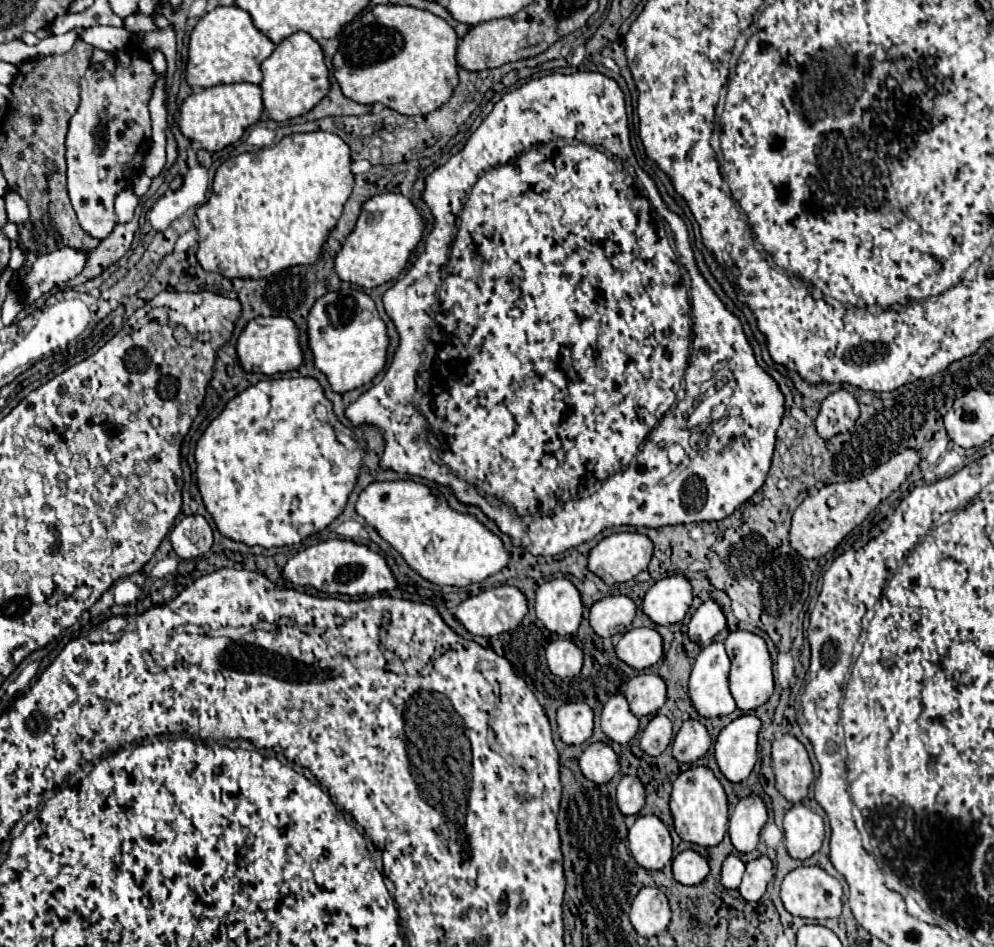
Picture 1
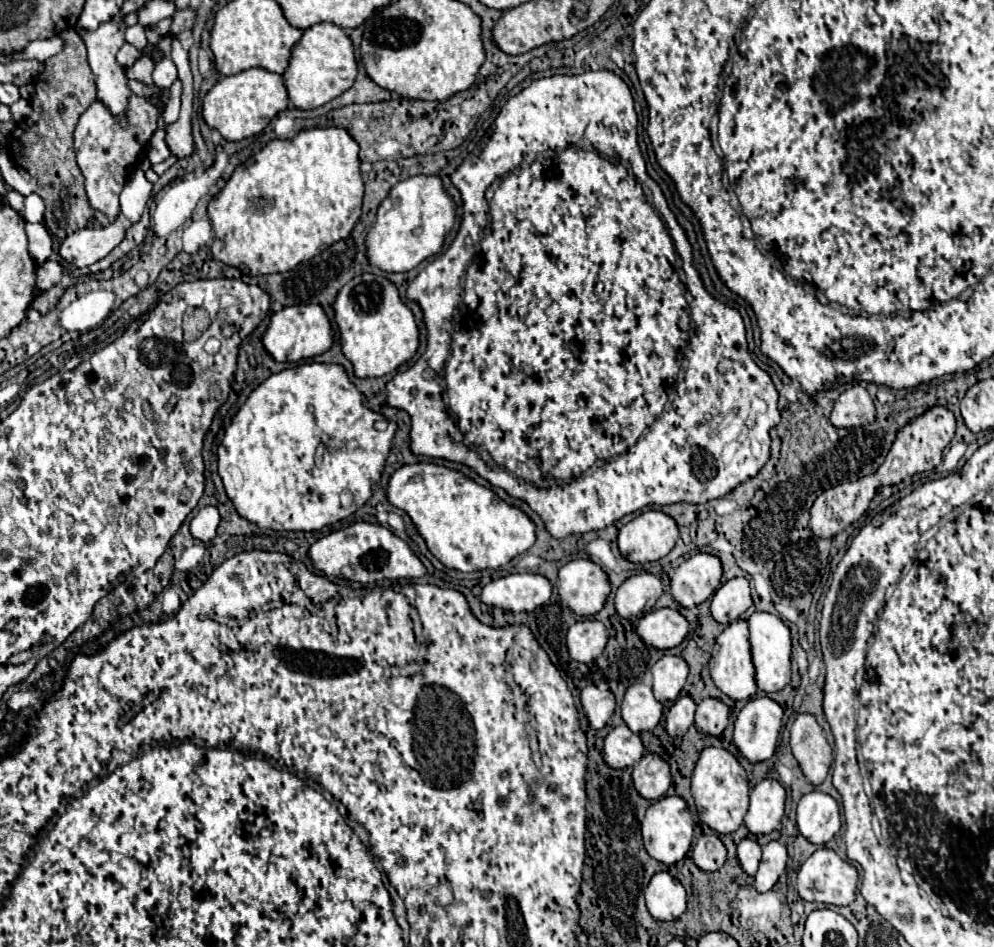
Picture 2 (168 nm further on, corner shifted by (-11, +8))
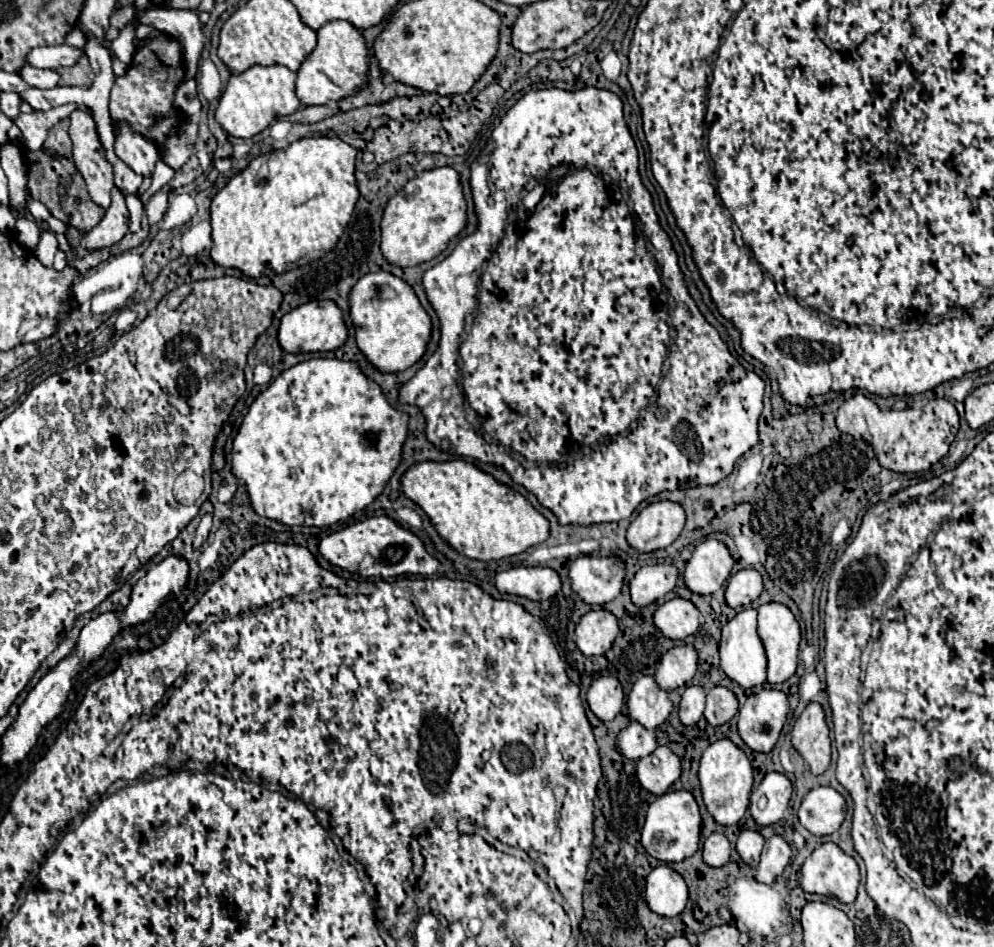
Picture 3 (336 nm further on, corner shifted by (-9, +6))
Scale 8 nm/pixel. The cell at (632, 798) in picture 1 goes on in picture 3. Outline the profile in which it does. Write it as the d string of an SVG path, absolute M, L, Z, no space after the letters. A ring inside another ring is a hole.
M659 745L651 755L639 759L637 763L637 779L639 783L655 795L663 795L675 779L681 775L679 757L665 745Z

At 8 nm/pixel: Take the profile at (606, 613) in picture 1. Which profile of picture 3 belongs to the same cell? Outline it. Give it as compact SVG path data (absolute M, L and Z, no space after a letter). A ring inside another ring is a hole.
M657 563L657 565L641 567L629 585L631 601L641 607L655 603L657 599L661 599L663 595L675 589L677 577L679 573L675 565Z

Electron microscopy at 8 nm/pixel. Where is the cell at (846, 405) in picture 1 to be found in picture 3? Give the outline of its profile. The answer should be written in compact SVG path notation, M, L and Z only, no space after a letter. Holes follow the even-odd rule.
M855 393L839 407L837 429L857 439L869 441L877 451L877 459L881 467L887 467L897 473L917 473L917 471L927 471L933 463L937 463L947 455L949 445L959 429L959 415L955 405L943 397L931 399L925 407L919 409L909 407L901 411L895 409L881 411L863 393Z

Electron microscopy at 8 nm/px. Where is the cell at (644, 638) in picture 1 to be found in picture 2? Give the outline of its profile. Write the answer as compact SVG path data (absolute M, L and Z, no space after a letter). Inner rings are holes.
M657 609L647 613L637 623L637 637L659 651L677 647L689 631L689 623L675 609Z

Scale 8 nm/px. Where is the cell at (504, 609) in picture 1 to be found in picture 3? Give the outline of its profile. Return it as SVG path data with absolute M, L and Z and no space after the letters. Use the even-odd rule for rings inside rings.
M513 567L499 573L495 585L503 593L543 601L561 591L561 577L551 567Z

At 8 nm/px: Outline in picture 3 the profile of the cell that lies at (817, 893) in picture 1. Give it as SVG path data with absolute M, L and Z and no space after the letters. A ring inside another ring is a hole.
M835 843L819 845L801 867L801 887L807 893L819 893L853 903L859 887L859 865Z

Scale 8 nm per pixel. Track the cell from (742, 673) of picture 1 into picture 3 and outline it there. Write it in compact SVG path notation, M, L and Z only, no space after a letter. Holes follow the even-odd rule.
M765 603L759 607L759 637L767 651L771 685L787 681L797 669L801 627L795 615L783 603Z

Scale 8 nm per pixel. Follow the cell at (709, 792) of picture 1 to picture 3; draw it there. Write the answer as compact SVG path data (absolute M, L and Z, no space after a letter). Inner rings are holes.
M719 739L709 745L701 757L699 767L699 781L703 801L719 825L735 825L747 811L749 793L753 787L753 765L745 751L737 747L731 739Z

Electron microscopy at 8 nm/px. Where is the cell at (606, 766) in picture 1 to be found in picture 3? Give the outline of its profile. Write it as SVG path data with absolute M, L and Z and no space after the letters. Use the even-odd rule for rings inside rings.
M631 721L631 725L619 733L617 747L627 759L633 759L633 761L641 759L655 751L655 747L657 747L655 731L649 731L645 727L641 727L641 723Z

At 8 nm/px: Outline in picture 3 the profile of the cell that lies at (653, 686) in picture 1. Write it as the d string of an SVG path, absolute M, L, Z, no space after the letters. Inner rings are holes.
M679 645L669 649L655 673L655 679L661 689L671 691L693 679L697 673L697 651L693 645Z

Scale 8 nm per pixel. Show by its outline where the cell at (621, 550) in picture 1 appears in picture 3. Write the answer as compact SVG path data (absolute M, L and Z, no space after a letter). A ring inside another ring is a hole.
M649 503L629 525L627 541L631 547L639 551L655 551L669 547L683 531L685 519L685 511L679 503Z

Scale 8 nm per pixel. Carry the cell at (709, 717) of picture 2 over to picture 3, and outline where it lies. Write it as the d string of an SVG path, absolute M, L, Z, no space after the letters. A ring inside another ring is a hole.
M717 685L707 693L705 719L709 721L709 725L719 727L729 719L733 719L735 713L737 713L737 697L731 689Z

